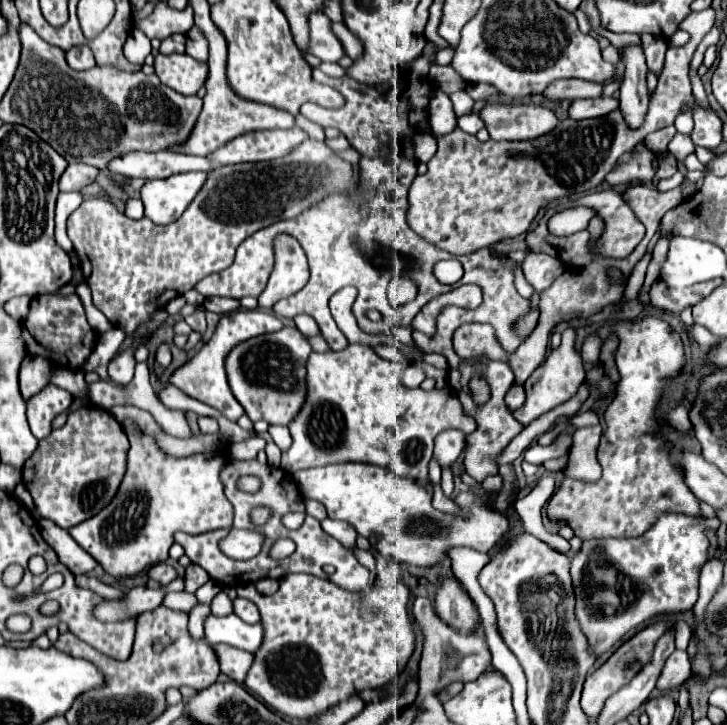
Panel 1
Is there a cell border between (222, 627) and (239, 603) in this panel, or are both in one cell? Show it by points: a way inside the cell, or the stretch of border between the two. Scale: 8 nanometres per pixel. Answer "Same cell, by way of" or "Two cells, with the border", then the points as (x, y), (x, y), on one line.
Two cells, with the border (234, 613), (236, 614), (236, 616), (239, 616), (242, 620), (244, 620), (244, 622), (247, 622), (248, 624), (261, 623)

